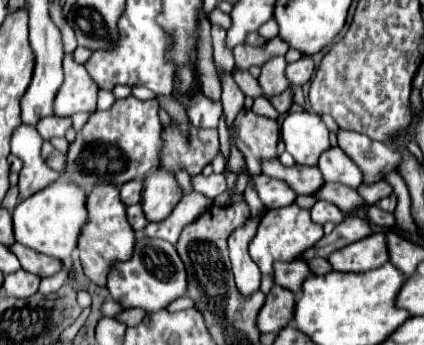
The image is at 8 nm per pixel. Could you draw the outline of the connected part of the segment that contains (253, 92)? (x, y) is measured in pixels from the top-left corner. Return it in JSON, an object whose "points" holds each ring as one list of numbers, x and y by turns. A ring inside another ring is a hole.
{"points":[[235,67,235,69,233,69,233,79,235,79,235,83,239,85,239,89,241,89,245,95,249,95,249,97,259,97,259,95,261,95,261,89,259,89,259,85,257,85,257,79,251,77,249,71,243,71,243,69]]}

